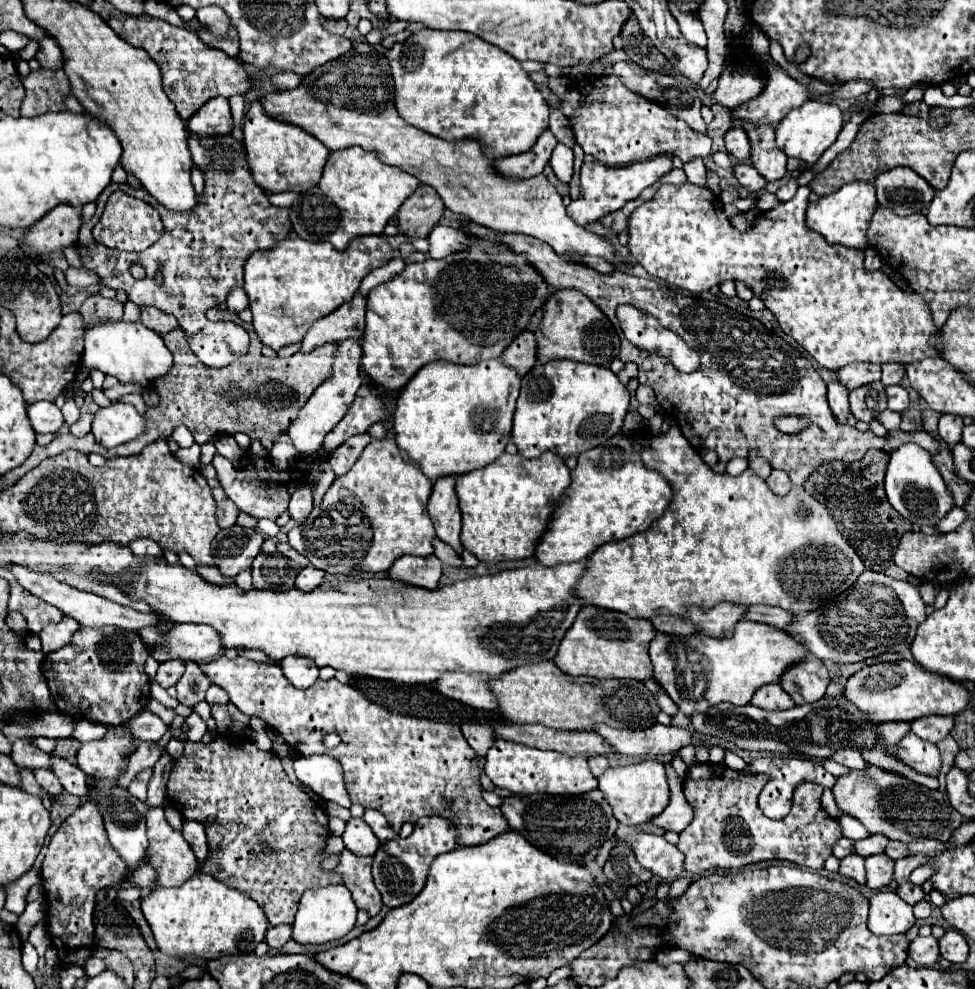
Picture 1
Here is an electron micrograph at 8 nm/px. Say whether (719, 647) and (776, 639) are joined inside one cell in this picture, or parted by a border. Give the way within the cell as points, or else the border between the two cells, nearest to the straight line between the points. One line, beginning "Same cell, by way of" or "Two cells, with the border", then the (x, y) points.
Same cell, by way of (750, 642)

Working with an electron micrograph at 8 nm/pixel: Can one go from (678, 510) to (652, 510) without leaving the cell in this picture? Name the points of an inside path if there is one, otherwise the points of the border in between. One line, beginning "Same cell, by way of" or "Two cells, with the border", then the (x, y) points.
Two cells, with the border (625, 539), (650, 528), (656, 520), (659, 520), (664, 515), (666, 508), (668, 508), (669, 503), (672, 501), (674, 495), (672, 485), (657, 471)

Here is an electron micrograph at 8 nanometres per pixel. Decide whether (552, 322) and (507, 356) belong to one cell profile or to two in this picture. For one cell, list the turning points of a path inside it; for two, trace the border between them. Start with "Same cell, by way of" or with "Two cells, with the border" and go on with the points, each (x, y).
Two cells, with the border (535, 332), (535, 337), (538, 343), (537, 361)

